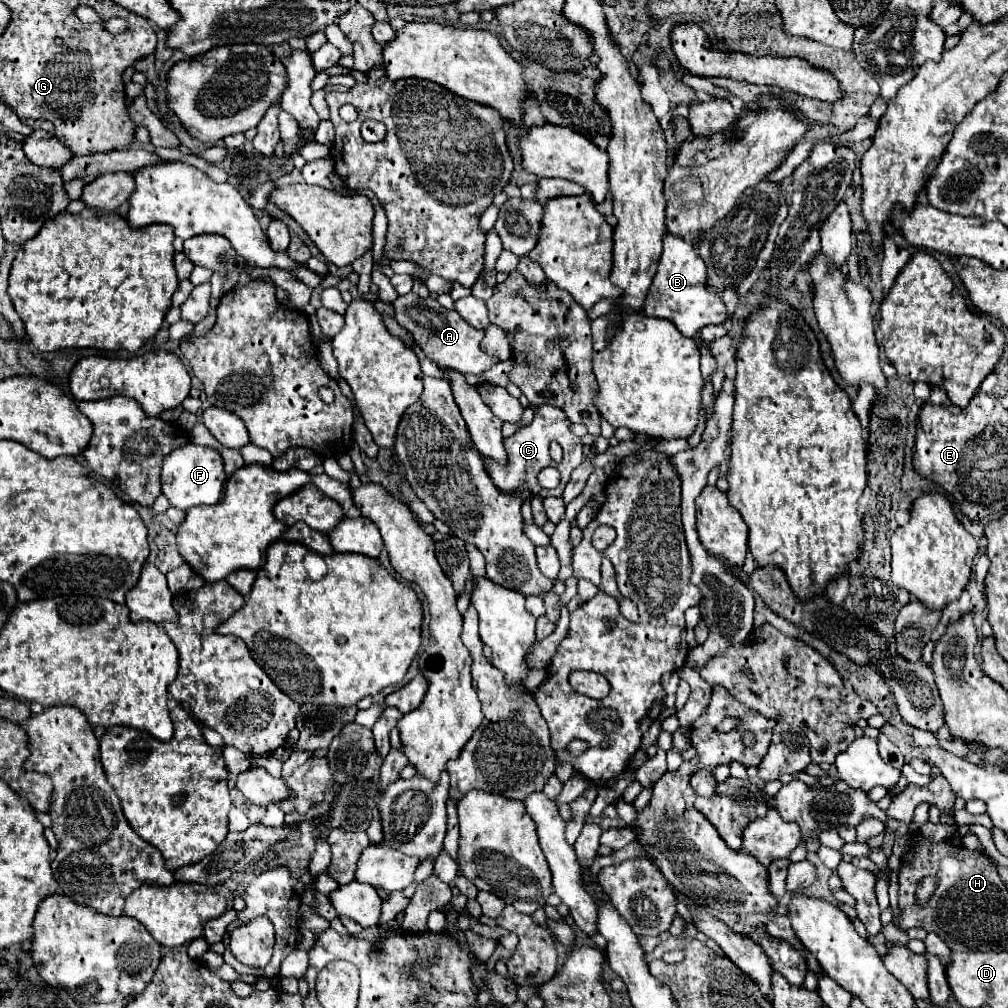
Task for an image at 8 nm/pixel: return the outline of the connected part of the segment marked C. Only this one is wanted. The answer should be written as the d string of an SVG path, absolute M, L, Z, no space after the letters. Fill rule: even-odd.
M545 404L545 406L539 406L535 410L535 418L529 426L517 430L513 436L505 438L503 440L503 446L507 450L507 462L501 464L501 462L495 462L493 458L489 456L483 456L483 464L485 464L485 470L487 474L491 476L493 484L505 492L505 494L515 494L519 490L519 486L527 486L533 494L539 494L541 498L545 496L561 496L563 494L563 488L571 476L571 472L583 462L583 452L581 452L581 438L577 438L571 430L569 430L569 420L565 418L563 410L559 410L557 406L551 406L551 404ZM551 442L559 442L561 448L563 448L563 460L559 464L555 464L549 456L549 444ZM545 466L557 466L557 470L561 472L561 482L555 490L545 490L537 484L537 474L541 472L541 468Z

